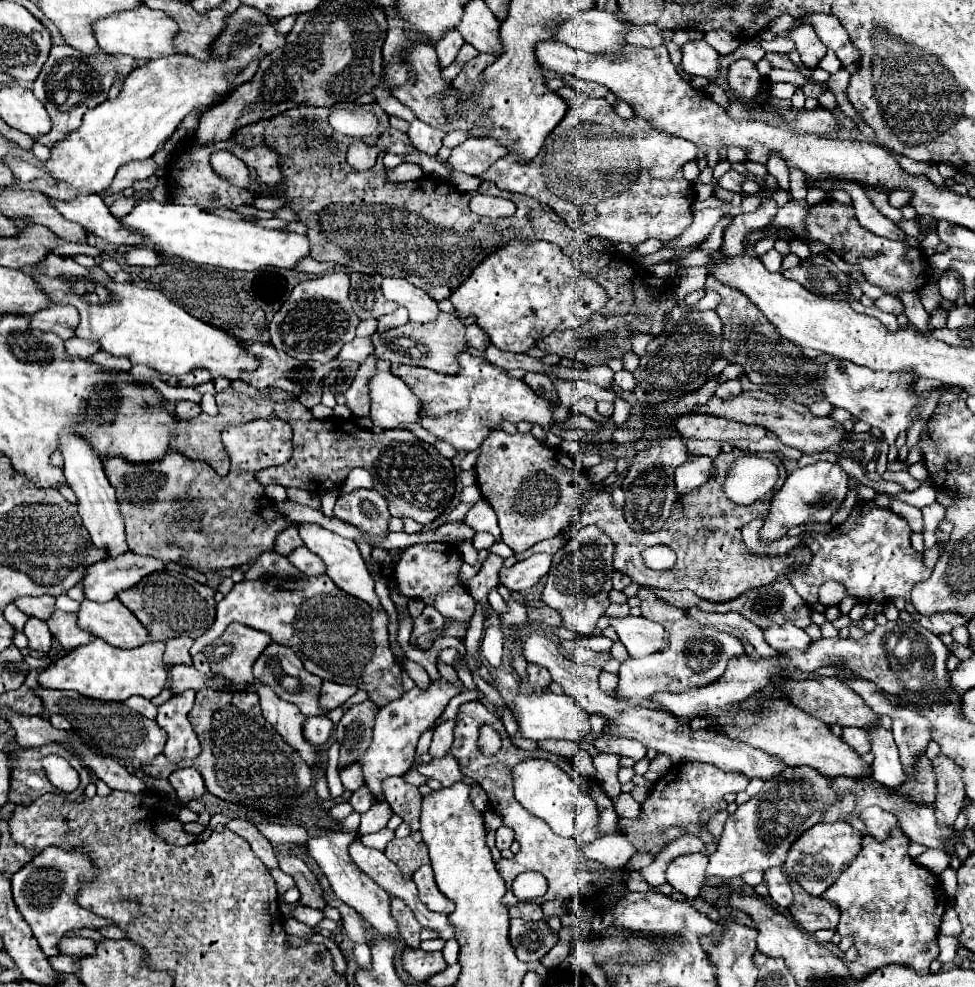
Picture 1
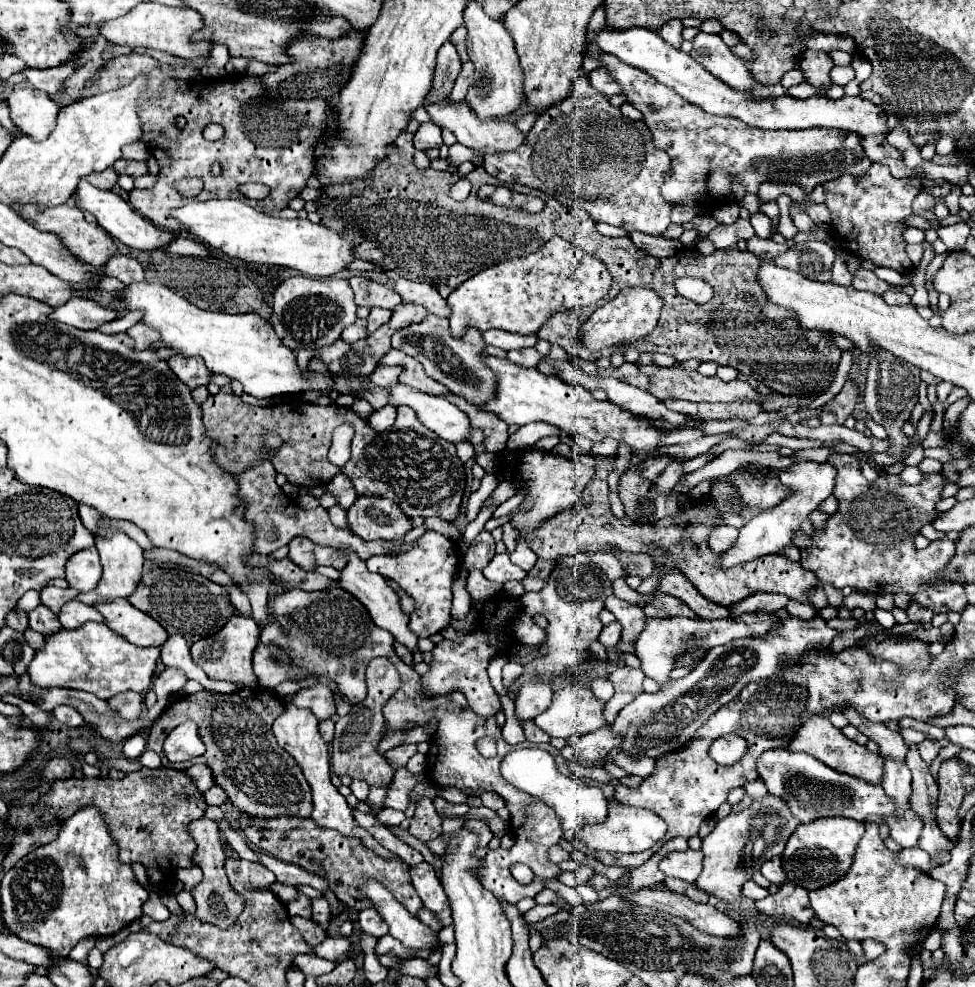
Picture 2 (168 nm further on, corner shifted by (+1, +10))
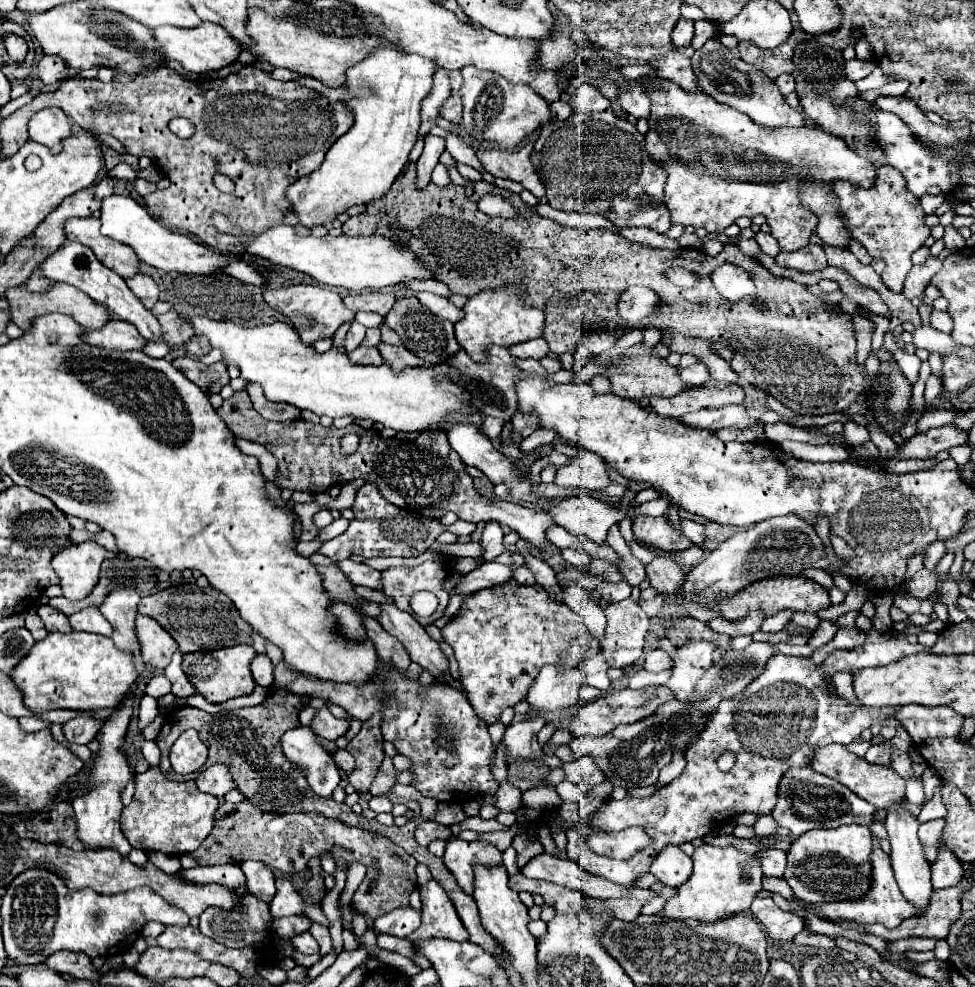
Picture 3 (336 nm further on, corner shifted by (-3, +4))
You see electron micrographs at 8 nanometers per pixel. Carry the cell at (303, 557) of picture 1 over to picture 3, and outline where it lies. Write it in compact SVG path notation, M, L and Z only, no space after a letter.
M351 559L339 561L337 565L341 567L341 571L349 577L349 581L353 585L365 585L365 587L371 587L371 589L383 589L383 585L381 585L381 571L375 571L369 565L355 563Z

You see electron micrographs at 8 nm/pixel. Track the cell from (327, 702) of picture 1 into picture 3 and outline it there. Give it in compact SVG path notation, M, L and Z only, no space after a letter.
M319 709L317 715L315 715L315 719L313 719L313 723L311 723L311 727L313 727L313 731L315 731L317 735L335 741L335 739L339 739L341 735L347 733L349 721L347 721L347 719L337 719L337 717L333 717L329 709Z

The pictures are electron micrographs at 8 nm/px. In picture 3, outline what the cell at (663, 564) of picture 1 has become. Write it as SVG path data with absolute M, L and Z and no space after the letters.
M637 517L633 521L633 537L649 547L661 549L665 553L683 551L691 545L691 541L679 535L667 521L667 517Z

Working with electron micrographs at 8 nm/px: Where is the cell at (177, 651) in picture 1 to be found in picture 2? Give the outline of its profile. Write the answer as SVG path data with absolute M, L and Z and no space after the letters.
M169 635L165 645L161 647L161 661L167 667L177 667L183 669L187 679L193 679L203 686L203 688L218 693L233 693L238 687L234 683L226 681L213 681L207 677L205 671L193 661L191 651L189 651L189 641L181 635Z

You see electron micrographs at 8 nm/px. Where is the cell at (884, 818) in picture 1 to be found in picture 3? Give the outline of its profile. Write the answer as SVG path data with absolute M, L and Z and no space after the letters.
M933 819L927 823L919 825L919 841L925 849L927 859L933 863L941 851L941 841L943 841L943 829L945 829L945 819Z

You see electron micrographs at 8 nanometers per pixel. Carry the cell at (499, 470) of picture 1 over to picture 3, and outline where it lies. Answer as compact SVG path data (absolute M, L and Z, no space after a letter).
M579 449L579 455L569 459L569 463L557 471L555 483L563 487L605 489L607 485L611 485L609 465L597 453Z

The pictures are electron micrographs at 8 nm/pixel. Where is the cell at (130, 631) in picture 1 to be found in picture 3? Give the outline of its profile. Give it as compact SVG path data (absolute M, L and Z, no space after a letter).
M137 615L137 635L145 663L153 665L155 669L165 669L177 651L173 637L157 621L145 615Z

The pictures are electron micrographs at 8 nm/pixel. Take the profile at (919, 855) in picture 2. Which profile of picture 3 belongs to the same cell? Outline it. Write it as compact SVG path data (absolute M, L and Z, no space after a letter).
M893 805L889 809L889 815L885 819L885 827L889 831L889 841L891 841L891 863L893 863L893 871L895 871L895 879L899 883L899 889L903 893L903 897L913 903L915 907L921 907L925 909L929 905L929 899L931 899L931 865L929 861L925 859L925 853L923 853L923 847L917 839L917 827L919 827L919 821L915 817L911 817L901 805Z

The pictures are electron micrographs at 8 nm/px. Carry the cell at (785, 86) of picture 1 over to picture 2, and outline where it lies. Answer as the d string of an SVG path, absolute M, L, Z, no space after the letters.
M699 31L693 39L693 57L717 79L739 91L749 91L757 99L779 97L785 93L785 87L781 83L769 87L757 85L757 81L753 81L751 71L745 67L745 61L735 57L719 35Z

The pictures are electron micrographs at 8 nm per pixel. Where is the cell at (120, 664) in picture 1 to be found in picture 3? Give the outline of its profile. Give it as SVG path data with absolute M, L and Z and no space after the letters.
M49 633L43 641L37 641L31 651L13 667L13 673L9 673L13 685L21 691L23 703L27 709L31 709L35 715L41 715L45 711L53 709L75 709L75 711L99 711L99 709L115 709L119 701L131 691L131 687L137 681L137 671L133 667L131 655L125 655L125 651L117 651L113 647L111 637L101 637L93 633Z

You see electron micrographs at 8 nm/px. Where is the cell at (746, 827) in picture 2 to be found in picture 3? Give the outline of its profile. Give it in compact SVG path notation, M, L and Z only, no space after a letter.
M701 845L691 855L693 859L693 873L689 881L685 881L681 887L677 887L677 895L671 897L663 909L659 911L661 917L669 919L697 919L703 923L713 923L717 919L733 917L743 911L749 911L753 899L763 889L761 879L761 863L757 861L757 855L747 855L737 851L735 847L713 847L713 845Z

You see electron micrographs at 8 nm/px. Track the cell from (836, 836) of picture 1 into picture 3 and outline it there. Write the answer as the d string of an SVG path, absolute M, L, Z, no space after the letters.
M867 825L807 831L797 837L787 851L787 869L783 879L791 885L795 897L805 903L859 899L871 889L871 851L873 835Z

